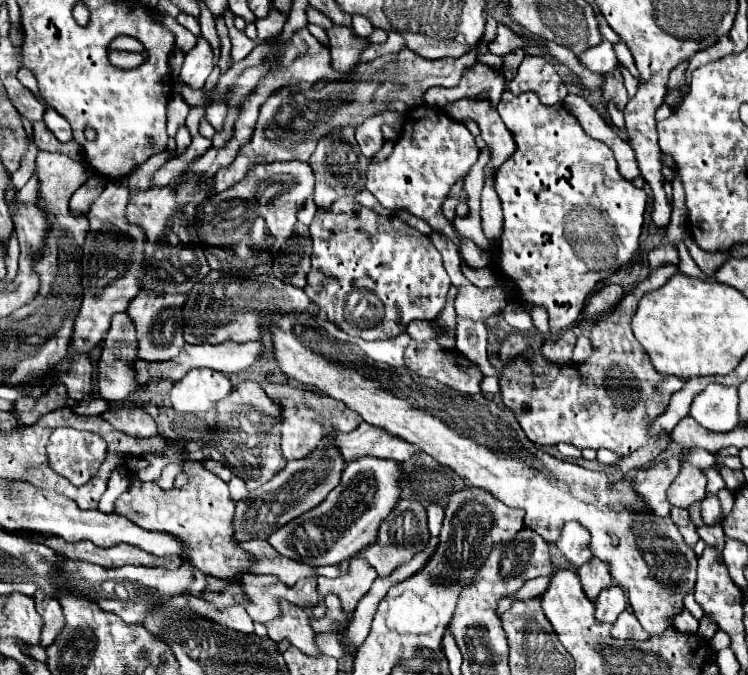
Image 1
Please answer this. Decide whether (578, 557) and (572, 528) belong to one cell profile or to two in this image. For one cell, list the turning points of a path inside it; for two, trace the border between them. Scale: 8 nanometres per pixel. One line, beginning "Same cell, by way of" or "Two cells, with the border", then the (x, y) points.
Same cell, by way of (575, 551)

